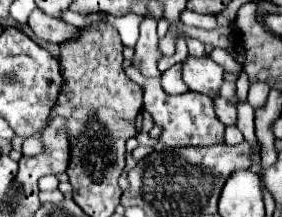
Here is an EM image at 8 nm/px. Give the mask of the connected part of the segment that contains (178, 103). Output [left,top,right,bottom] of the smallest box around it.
[125,67,225,147]

